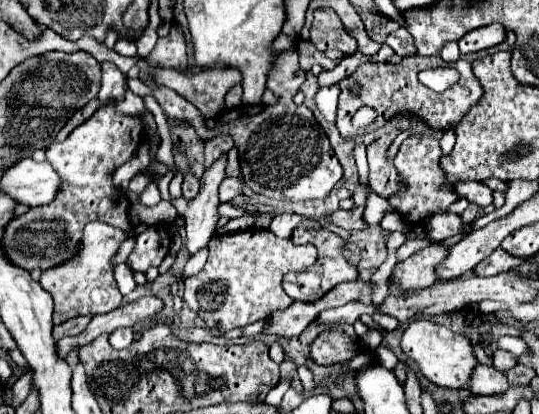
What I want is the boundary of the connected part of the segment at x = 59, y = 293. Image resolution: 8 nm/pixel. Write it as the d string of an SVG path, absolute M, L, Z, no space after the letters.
M89 222L83 232L79 254L71 262L65 262L63 266L55 266L41 274L41 280L39 280L41 288L47 290L55 302L53 324L63 324L69 318L81 316L81 314L107 314L121 304L123 296L115 286L113 268L109 262L115 258L121 242L125 242L127 238L129 238L127 234L123 234L121 230L115 230L113 226Z

